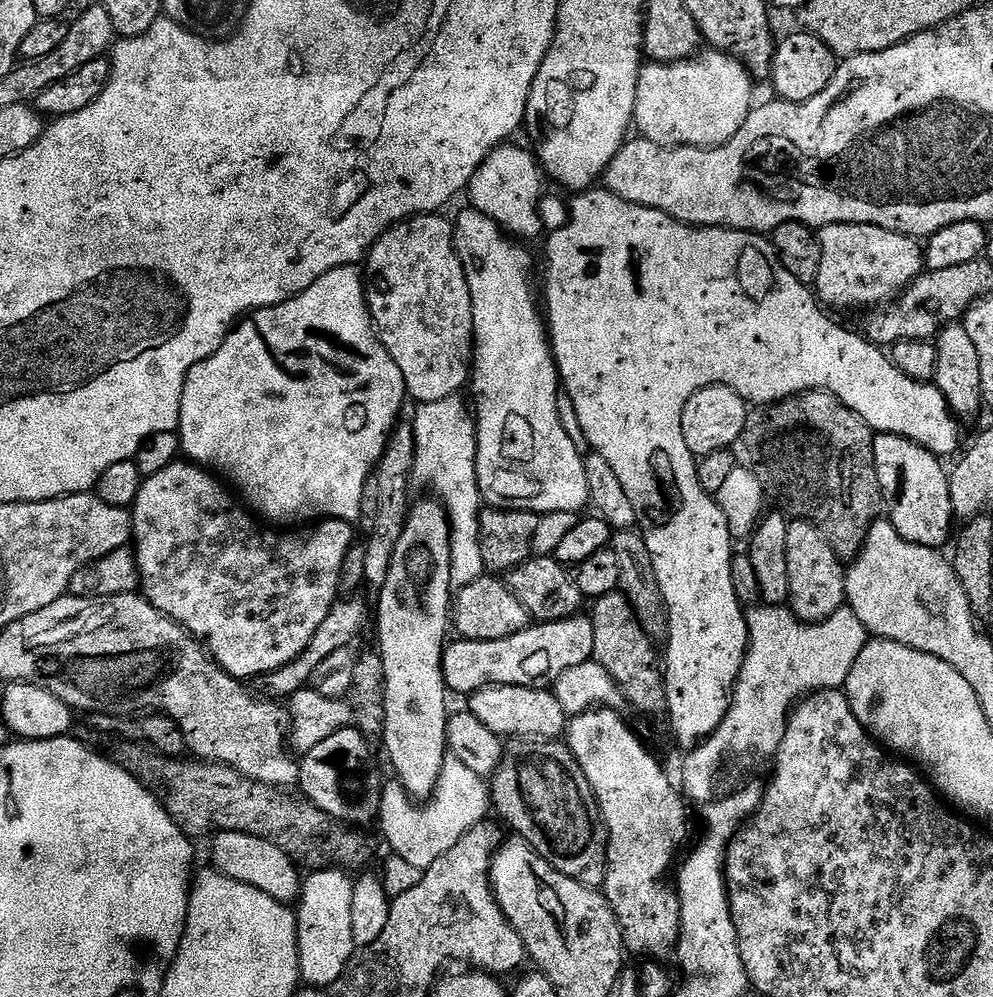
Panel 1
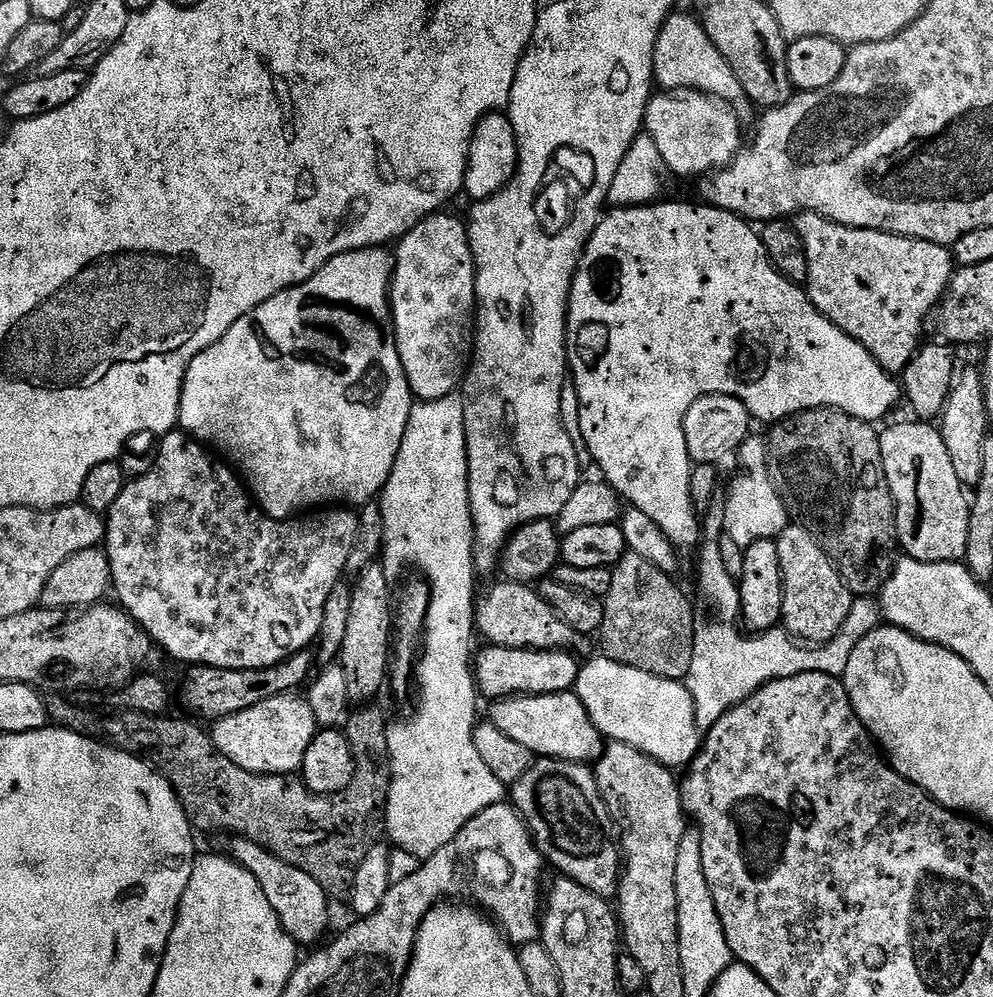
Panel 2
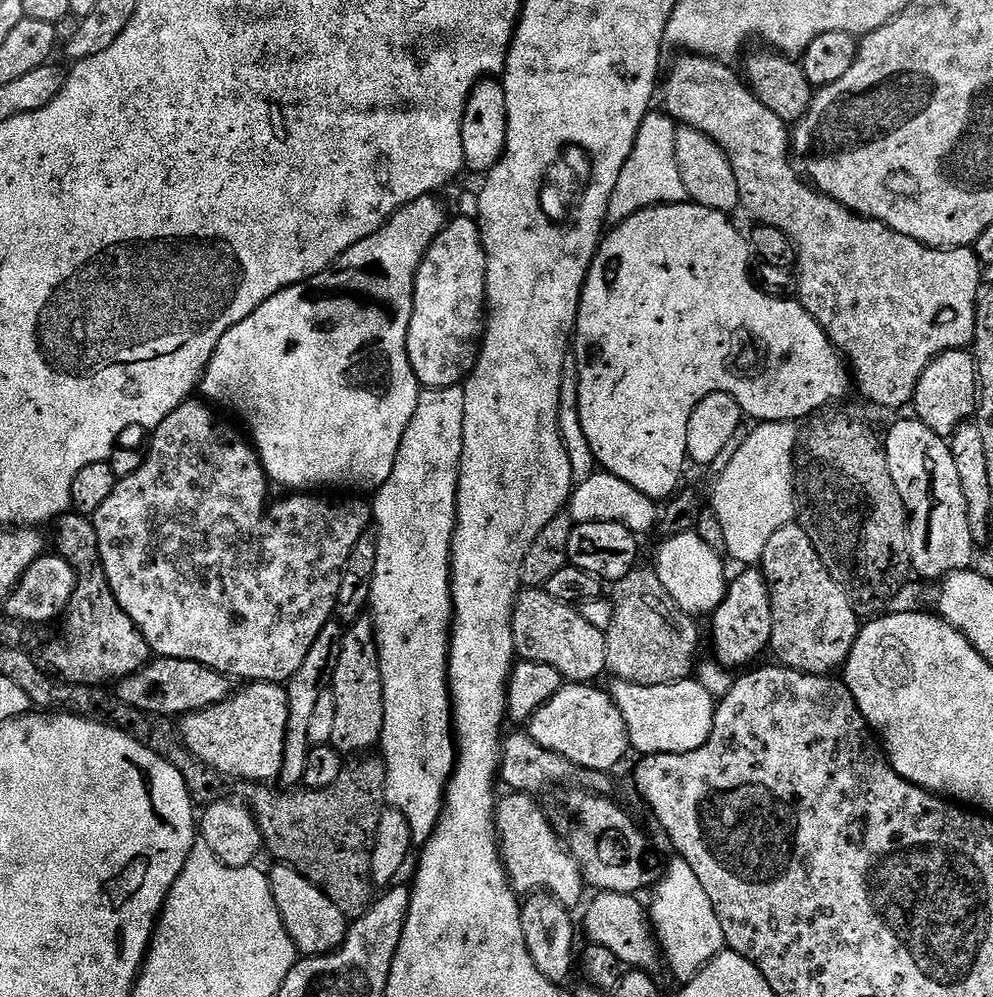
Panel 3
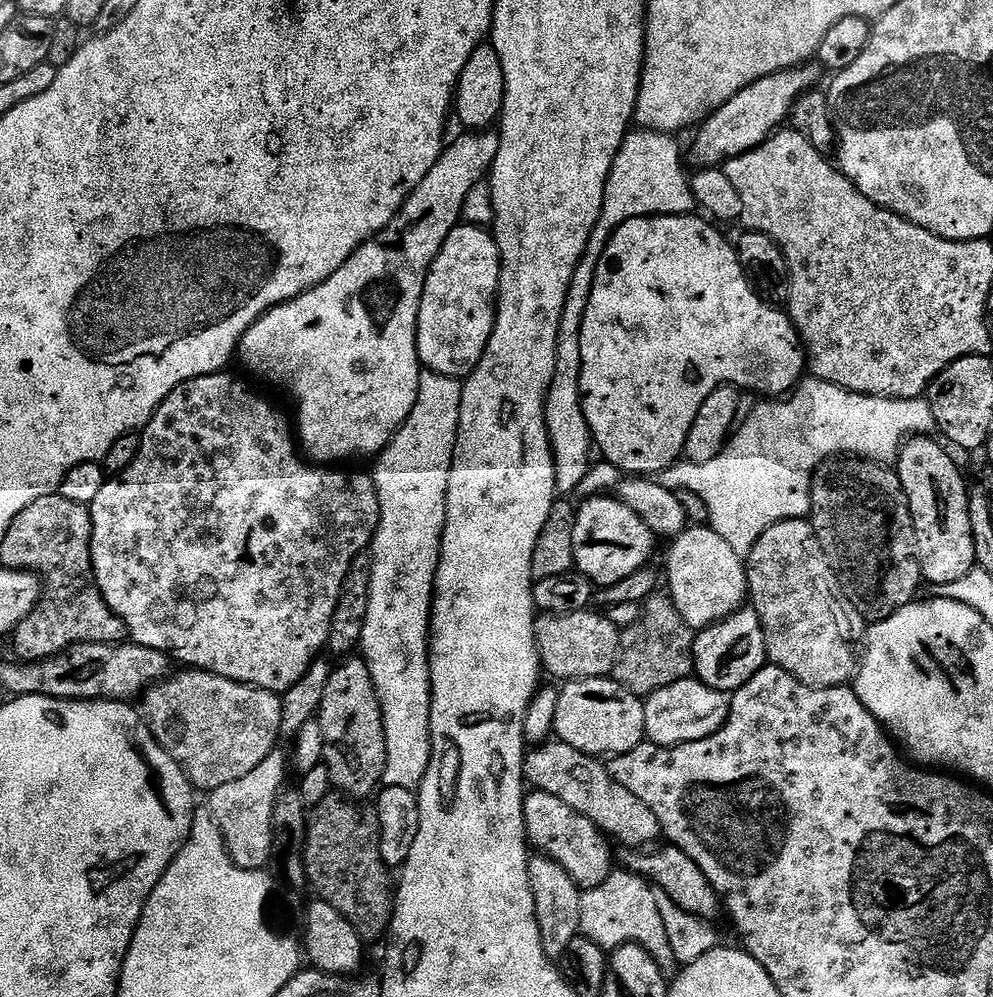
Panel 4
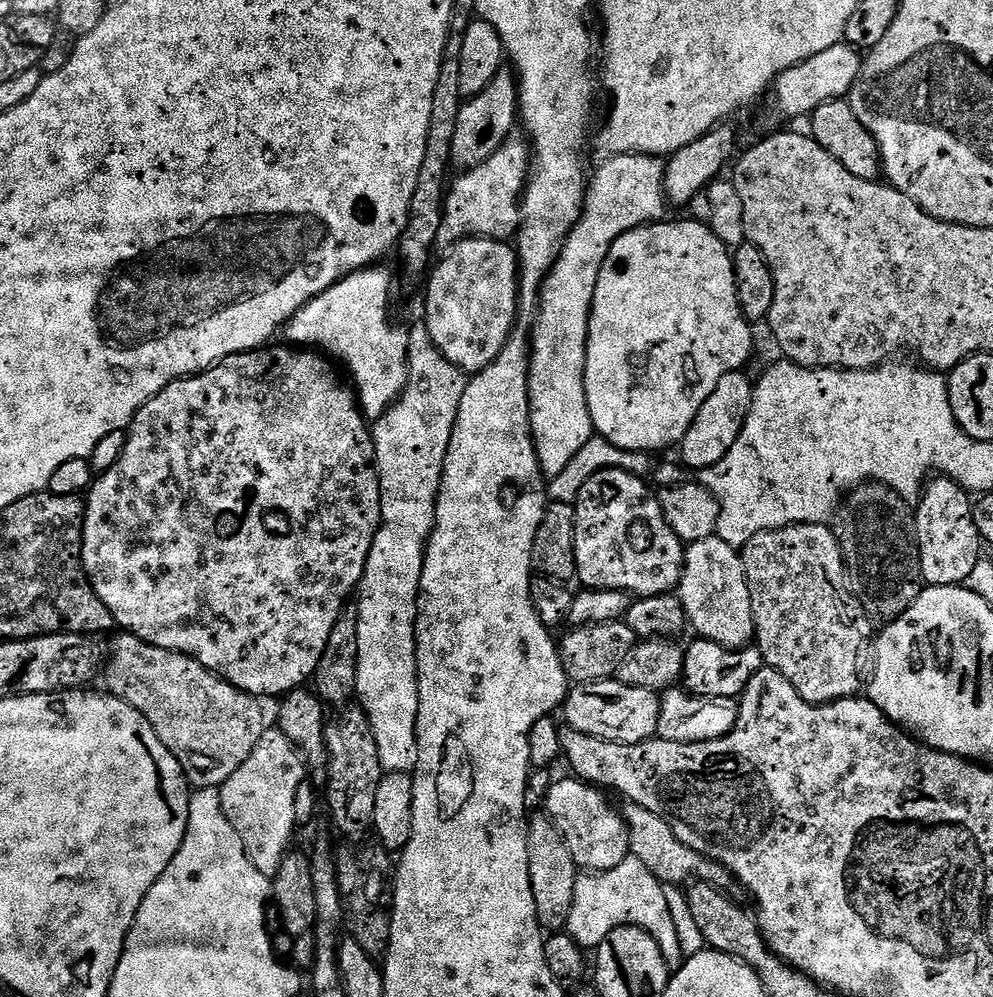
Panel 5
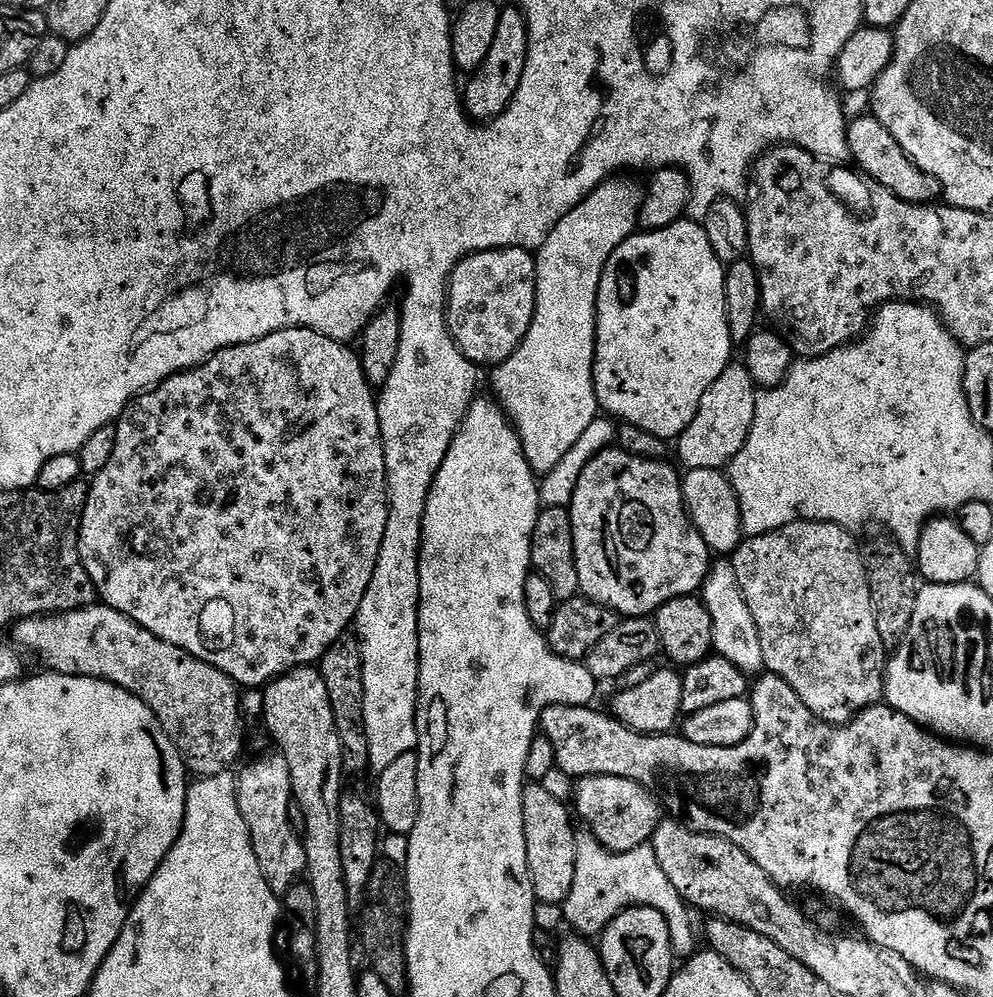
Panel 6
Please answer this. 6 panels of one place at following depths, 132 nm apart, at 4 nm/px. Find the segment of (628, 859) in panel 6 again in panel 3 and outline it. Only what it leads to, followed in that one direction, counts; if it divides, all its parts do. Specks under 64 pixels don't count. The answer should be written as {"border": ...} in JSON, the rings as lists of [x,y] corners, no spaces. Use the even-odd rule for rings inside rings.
{"border":[[[602,892],[593,895],[593,900],[587,901],[588,909],[584,912],[584,928],[582,924],[582,932],[589,937],[591,943],[598,946],[606,946],[606,950],[610,950],[614,954],[614,958],[620,960],[621,965],[627,966],[632,970],[639,970],[649,974],[656,974],[659,968],[662,968],[662,953],[660,945],[657,944],[655,935],[652,931],[652,922],[649,913],[639,904],[636,896],[627,896],[626,894],[614,894],[613,892]]]}

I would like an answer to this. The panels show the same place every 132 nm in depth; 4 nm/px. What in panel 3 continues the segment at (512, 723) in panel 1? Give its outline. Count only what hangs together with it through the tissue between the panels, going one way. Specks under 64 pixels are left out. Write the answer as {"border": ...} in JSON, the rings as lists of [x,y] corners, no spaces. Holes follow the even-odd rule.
{"border":[[[565,683],[563,688],[532,715],[526,725],[528,735],[551,752],[562,754],[570,762],[583,768],[611,773],[630,752],[626,722],[622,718],[622,710],[611,698],[592,684]]]}

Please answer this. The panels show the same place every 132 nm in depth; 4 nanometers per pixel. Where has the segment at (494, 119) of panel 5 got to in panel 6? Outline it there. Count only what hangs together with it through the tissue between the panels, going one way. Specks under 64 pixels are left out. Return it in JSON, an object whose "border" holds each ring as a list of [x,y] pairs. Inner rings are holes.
{"border":[[[501,7],[500,17],[498,18],[498,31],[494,34],[494,43],[490,45],[490,54],[486,54],[486,62],[482,62],[482,66],[476,69],[472,80],[468,85],[462,88],[462,103],[464,111],[477,122],[487,122],[498,118],[510,106],[510,102],[516,99],[518,94],[518,82],[522,82],[522,72],[526,65],[527,56],[527,20],[524,13],[519,7],[507,8]]]}

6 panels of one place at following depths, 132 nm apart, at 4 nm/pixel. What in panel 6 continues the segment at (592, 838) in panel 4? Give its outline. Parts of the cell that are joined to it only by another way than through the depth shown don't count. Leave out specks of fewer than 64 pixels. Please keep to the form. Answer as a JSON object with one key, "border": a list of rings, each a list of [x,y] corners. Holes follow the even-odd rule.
{"border":[[[583,777],[574,788],[575,802],[574,812],[579,823],[591,832],[603,848],[611,852],[634,850],[638,846],[649,843],[662,819],[662,805],[656,793],[649,792],[630,778]]]}

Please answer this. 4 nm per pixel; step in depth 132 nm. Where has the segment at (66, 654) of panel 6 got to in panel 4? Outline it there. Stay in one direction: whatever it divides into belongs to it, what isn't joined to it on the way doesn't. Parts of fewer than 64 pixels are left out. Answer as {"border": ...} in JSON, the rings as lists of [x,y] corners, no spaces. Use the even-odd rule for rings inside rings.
{"border":[[[180,671],[184,672],[169,675],[168,679],[152,685],[144,693],[142,715],[162,750],[166,750],[166,754],[178,762],[193,789],[200,791],[201,788],[204,794],[211,794],[218,786],[226,786],[226,782],[238,782],[238,778],[250,774],[254,766],[266,762],[269,754],[277,751],[276,740],[281,739],[282,702],[277,693],[251,688],[249,684],[239,684],[213,672]]]}

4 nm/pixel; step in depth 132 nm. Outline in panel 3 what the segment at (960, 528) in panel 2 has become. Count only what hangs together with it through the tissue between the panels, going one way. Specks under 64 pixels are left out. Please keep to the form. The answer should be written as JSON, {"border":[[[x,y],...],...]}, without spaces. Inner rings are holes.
{"border":[[[900,420],[888,436],[883,437],[890,478],[902,494],[908,512],[908,545],[912,559],[912,572],[925,581],[943,581],[953,572],[973,567],[972,535],[966,514],[966,498],[962,498],[962,482],[958,482],[958,469],[954,467],[954,454],[949,441],[934,434],[921,420]]]}

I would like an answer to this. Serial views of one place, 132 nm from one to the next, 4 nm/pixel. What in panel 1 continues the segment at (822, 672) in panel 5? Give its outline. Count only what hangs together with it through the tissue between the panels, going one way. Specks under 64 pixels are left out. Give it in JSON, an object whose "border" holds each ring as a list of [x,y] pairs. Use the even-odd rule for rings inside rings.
{"border":[[[793,519],[786,534],[786,567],[790,569],[788,604],[800,621],[816,624],[830,618],[834,610],[845,607],[845,565],[834,554],[830,542],[809,520]]]}

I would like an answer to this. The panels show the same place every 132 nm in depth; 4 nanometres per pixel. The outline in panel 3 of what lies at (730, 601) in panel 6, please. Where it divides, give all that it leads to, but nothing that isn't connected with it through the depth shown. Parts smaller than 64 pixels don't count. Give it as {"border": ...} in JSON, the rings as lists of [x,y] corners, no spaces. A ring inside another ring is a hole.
{"border":[[[695,531],[669,535],[661,544],[664,545],[656,552],[654,571],[662,586],[666,588],[666,593],[670,594],[678,607],[692,617],[707,617],[715,612],[722,598],[728,593],[730,583],[729,577],[724,577],[721,553],[711,549]]]}

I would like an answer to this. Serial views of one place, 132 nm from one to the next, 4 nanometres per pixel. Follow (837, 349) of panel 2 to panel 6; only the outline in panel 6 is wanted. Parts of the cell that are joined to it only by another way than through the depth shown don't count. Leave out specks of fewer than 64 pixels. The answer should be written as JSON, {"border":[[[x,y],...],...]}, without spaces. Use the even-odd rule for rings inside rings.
{"border":[[[681,218],[657,232],[637,231],[629,240],[622,242],[622,246],[614,250],[614,254],[610,254],[610,262],[606,262],[596,299],[596,360],[592,364],[596,401],[609,417],[625,424],[633,424],[669,442],[675,441],[686,430],[686,426],[694,422],[694,414],[698,414],[698,406],[702,406],[702,394],[706,394],[706,390],[710,390],[710,386],[718,382],[718,374],[722,374],[722,370],[726,370],[734,360],[734,345],[730,338],[730,326],[726,322],[725,267],[718,254],[714,254],[714,246],[710,246],[710,238],[706,238],[703,223],[691,218]]]}

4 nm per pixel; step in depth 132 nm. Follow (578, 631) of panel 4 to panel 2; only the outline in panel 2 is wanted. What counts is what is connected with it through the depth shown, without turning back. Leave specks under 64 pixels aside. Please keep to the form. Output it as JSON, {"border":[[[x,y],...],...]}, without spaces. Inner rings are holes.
{"border":[[[499,582],[476,601],[476,630],[489,645],[502,648],[537,648],[543,652],[571,650],[573,653],[588,652],[593,641],[580,636],[558,616],[540,596],[535,587],[526,584]]]}

